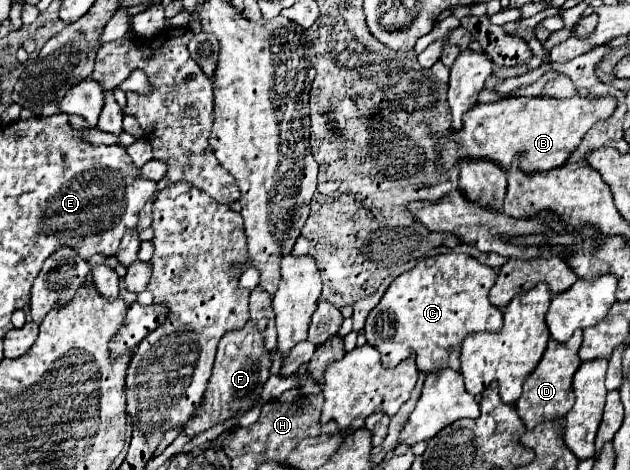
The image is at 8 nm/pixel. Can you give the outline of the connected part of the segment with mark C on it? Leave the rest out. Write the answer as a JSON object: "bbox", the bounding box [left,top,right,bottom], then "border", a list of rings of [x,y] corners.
{"bbox":[366,253,502,373],"border":[[[464,253],[456,255],[438,255],[436,263],[432,267],[426,267],[426,263],[418,263],[414,269],[402,273],[396,277],[388,291],[384,293],[382,301],[370,311],[370,317],[366,319],[366,339],[372,347],[376,347],[382,355],[384,367],[396,367],[400,361],[410,357],[412,353],[418,355],[418,369],[424,373],[434,373],[446,367],[460,369],[460,347],[464,337],[478,331],[500,331],[502,329],[502,311],[488,301],[488,291],[496,283],[496,273],[492,267],[482,265],[474,257],[468,257]]]}

